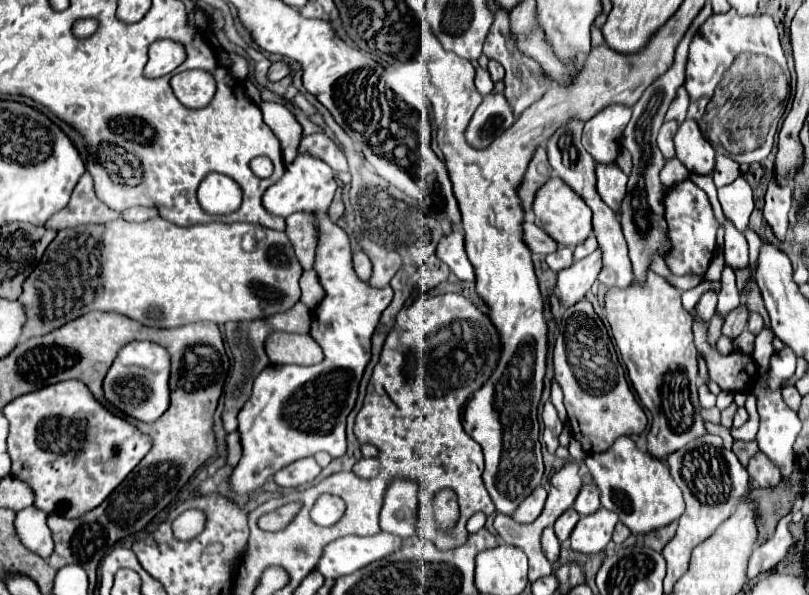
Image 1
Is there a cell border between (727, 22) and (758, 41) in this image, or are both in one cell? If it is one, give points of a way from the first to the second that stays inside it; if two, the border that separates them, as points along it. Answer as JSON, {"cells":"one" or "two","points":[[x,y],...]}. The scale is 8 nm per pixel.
{"cells":"one","points":[[739,32]]}

